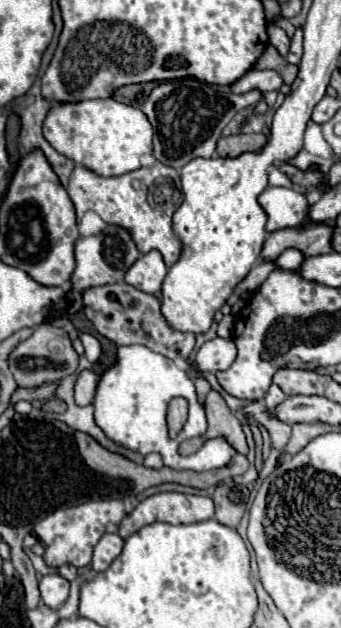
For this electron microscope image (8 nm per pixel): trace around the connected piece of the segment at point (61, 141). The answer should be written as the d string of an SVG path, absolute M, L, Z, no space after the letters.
M112 98L84 100L78 104L54 104L44 120L44 138L52 144L52 148L56 148L60 154L68 156L74 162L82 162L86 168L100 172L100 176L120 176L138 170L142 154L152 154L152 136L154 130L150 126L150 120L140 108L120 104Z

